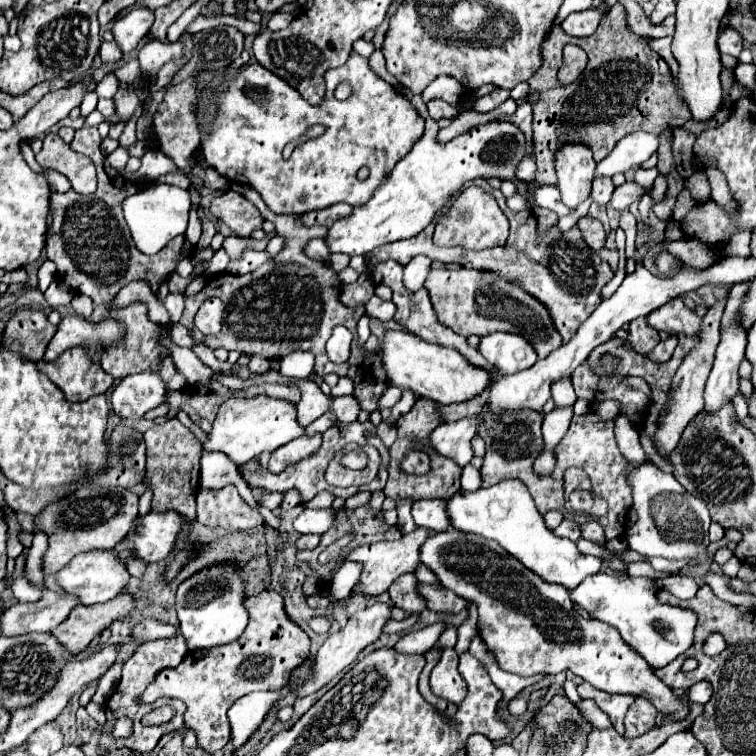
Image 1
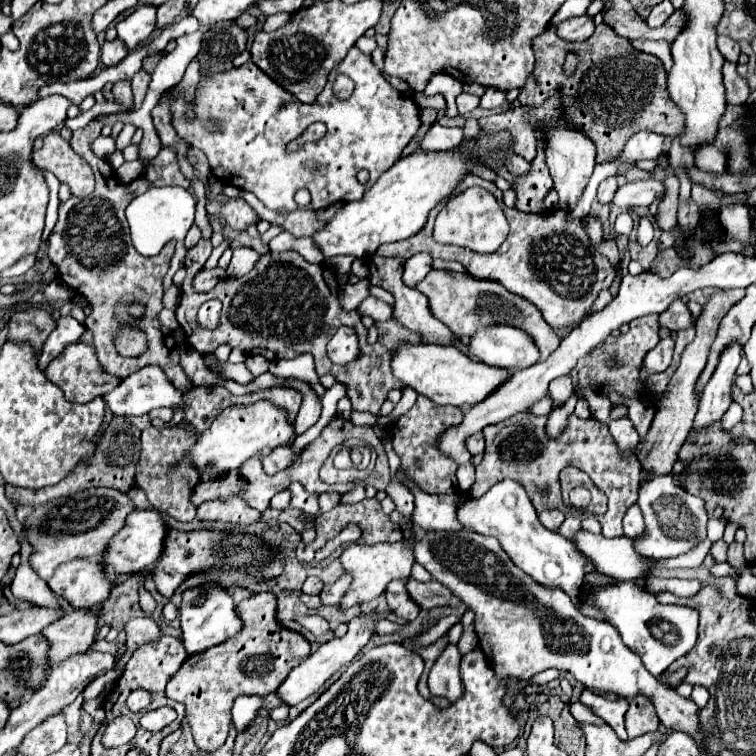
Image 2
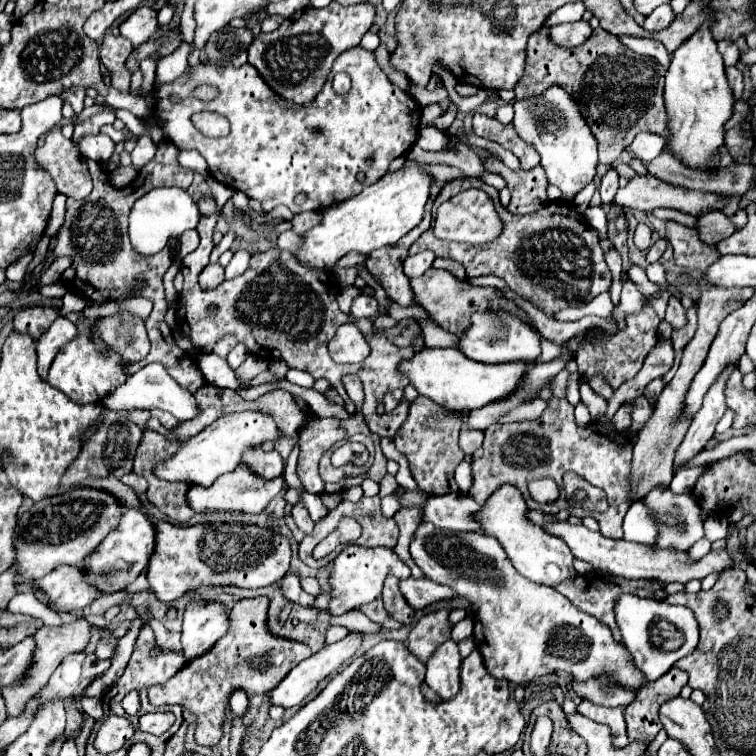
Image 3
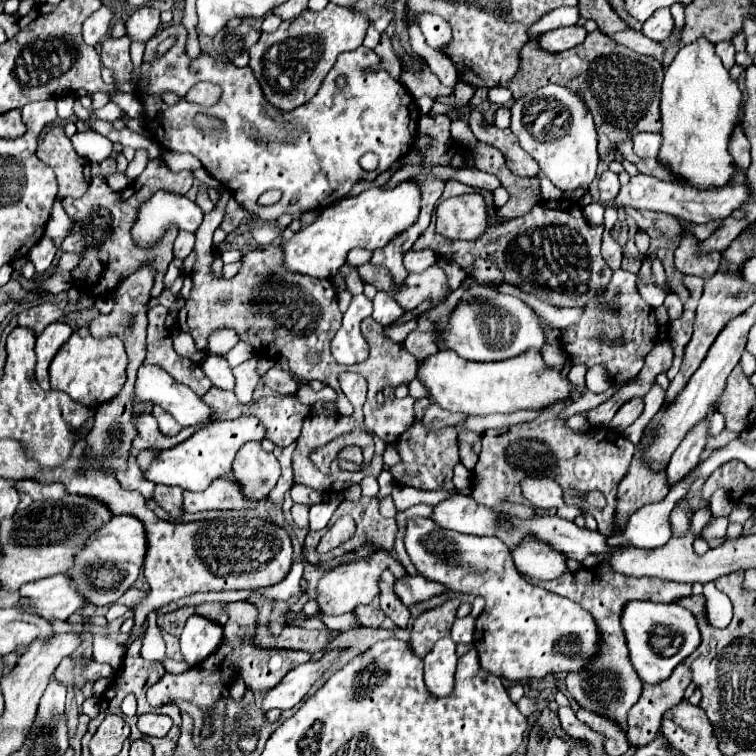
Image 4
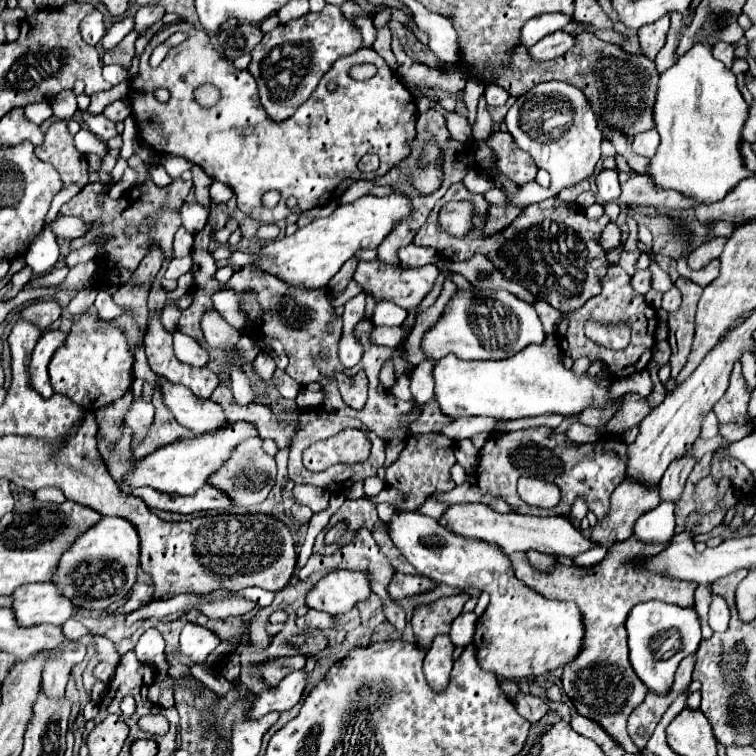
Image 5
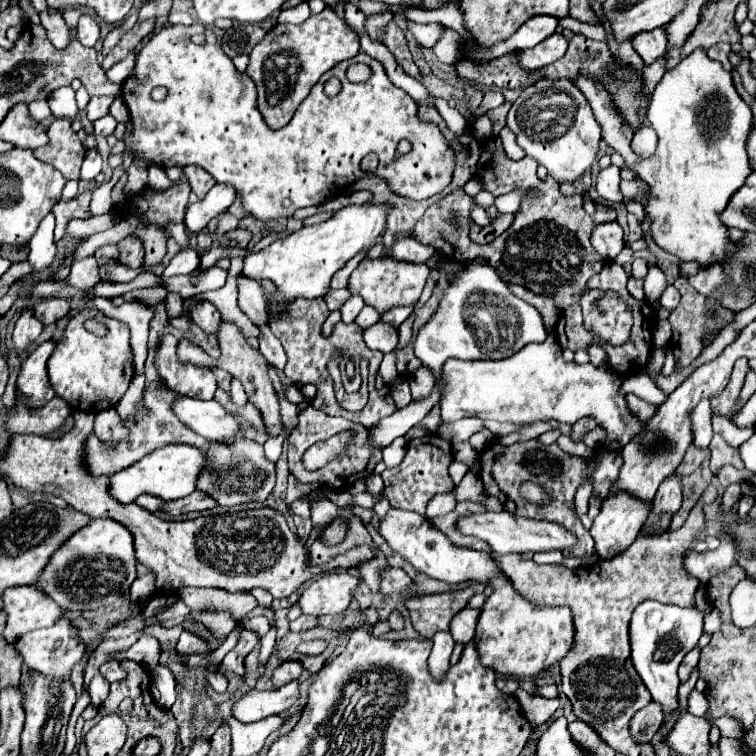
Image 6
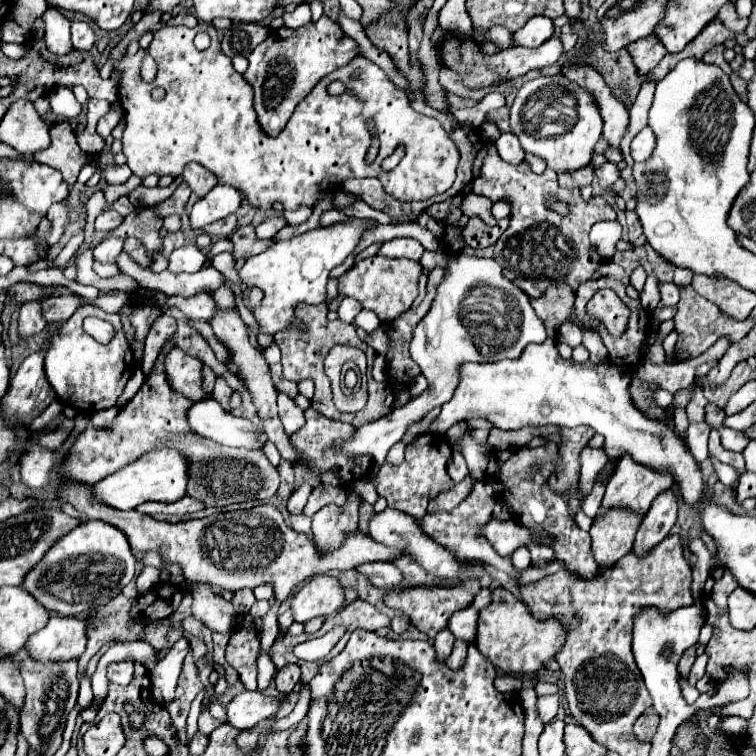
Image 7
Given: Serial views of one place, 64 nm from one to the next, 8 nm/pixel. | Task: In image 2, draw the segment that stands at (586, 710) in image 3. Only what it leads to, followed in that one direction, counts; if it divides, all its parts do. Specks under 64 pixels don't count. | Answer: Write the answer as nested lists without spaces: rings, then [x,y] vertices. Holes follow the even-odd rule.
[[[584,688],[582,694],[580,694],[580,702],[590,706],[600,718],[604,718],[612,728],[614,732],[626,740],[626,728],[624,728],[624,714],[628,710],[628,700],[626,698],[618,698],[618,700],[608,700],[600,694],[594,694],[592,690]]]

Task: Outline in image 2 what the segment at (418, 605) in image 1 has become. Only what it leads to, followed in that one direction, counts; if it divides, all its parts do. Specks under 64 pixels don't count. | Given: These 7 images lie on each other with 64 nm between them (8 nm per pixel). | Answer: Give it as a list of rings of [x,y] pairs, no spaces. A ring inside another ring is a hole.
[[[408,580],[390,582],[386,588],[386,600],[388,600],[388,606],[392,608],[392,612],[396,612],[402,620],[412,622],[418,616],[420,606],[408,596],[406,584],[408,584]]]

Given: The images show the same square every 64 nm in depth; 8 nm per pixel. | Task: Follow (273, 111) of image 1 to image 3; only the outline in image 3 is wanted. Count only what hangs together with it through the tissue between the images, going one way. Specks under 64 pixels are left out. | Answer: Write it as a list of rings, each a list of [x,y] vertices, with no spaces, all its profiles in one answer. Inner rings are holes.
[[[356,46],[338,56],[324,90],[314,102],[304,106],[280,100],[280,96],[264,84],[264,78],[252,64],[240,68],[200,64],[192,72],[186,70],[176,82],[160,86],[160,90],[154,92],[154,110],[166,122],[164,136],[170,136],[180,150],[198,150],[218,182],[258,200],[266,212],[278,204],[286,204],[292,212],[320,212],[332,204],[358,196],[364,186],[374,184],[386,174],[394,158],[412,148],[418,138],[422,108],[408,92],[402,92],[386,78],[374,60],[374,52]],[[340,70],[352,78],[348,96],[338,96],[332,90],[332,78]],[[198,84],[218,88],[218,96],[210,102],[198,100],[194,96]],[[170,96],[180,96],[180,102],[172,104]],[[202,110],[226,116],[230,120],[230,134],[224,138],[208,138],[200,134],[190,116]],[[312,128],[320,128],[322,134],[314,138]],[[360,170],[366,172],[366,184],[356,180]],[[298,192],[308,194],[308,200],[302,206],[294,204]]]

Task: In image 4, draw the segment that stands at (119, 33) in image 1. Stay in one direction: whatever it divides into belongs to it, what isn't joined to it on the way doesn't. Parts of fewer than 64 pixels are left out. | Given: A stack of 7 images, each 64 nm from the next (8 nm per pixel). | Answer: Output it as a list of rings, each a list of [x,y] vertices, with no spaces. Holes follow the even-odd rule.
[[[152,6],[138,8],[126,22],[126,36],[134,42],[148,42],[160,26],[160,10]]]

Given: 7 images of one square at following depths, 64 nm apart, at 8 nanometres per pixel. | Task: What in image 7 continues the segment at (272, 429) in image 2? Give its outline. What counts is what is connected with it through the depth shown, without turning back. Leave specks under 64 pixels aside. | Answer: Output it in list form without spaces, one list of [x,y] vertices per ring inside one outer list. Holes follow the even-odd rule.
[[[160,448],[144,454],[136,462],[120,468],[118,472],[106,476],[94,484],[96,500],[114,506],[118,510],[132,510],[146,500],[156,502],[176,502],[186,496],[184,488],[188,486],[188,456],[176,452],[174,448]]]

